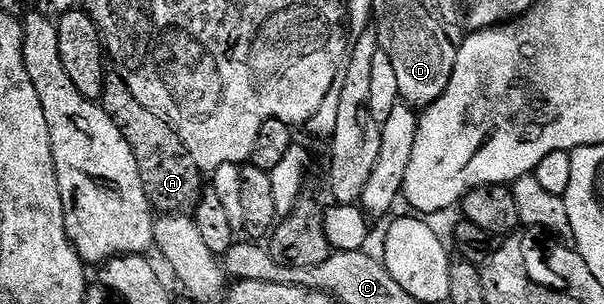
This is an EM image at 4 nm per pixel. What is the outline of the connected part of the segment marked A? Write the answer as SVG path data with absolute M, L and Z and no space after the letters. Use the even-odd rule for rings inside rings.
M114 71L108 72L103 84L101 104L103 110L109 115L109 119L113 119L113 123L117 123L117 131L121 131L125 143L131 145L133 155L137 159L137 171L141 171L141 183L145 187L145 195L151 200L152 206L163 215L169 213L194 214L205 188L205 182L203 182L205 174L197 167L197 163L193 163L193 155L189 155L185 143L181 143L181 135L177 135L175 128L164 117L153 115L153 111L141 107L141 103L137 103L137 99L133 99L127 84Z

